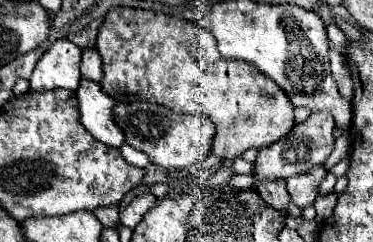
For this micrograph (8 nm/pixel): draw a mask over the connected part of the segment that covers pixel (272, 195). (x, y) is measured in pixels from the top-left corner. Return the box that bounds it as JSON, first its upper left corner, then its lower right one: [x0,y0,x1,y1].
[258,180,290,212]

